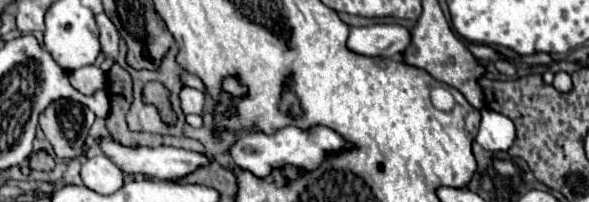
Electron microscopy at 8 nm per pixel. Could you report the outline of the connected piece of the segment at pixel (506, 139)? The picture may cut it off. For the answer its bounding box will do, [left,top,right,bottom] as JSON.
[476,109,516,151]

